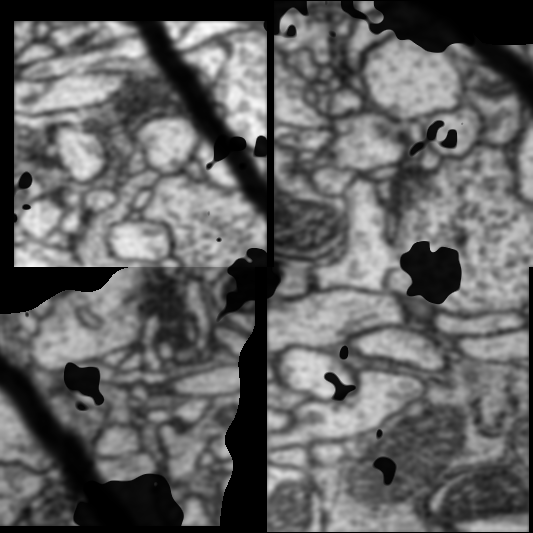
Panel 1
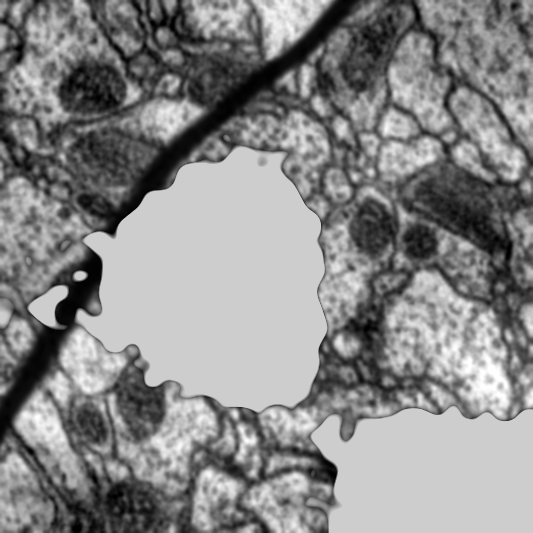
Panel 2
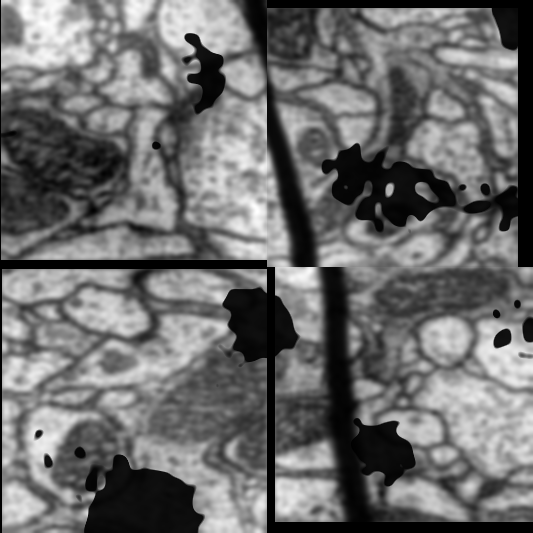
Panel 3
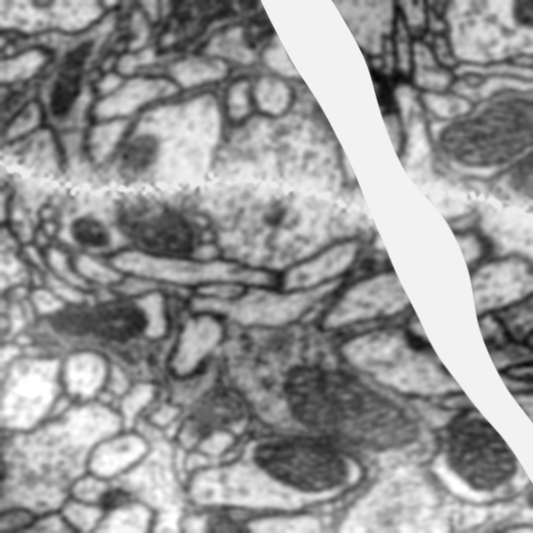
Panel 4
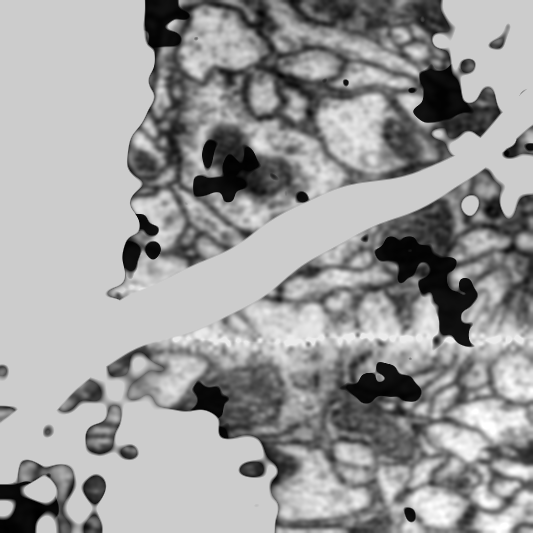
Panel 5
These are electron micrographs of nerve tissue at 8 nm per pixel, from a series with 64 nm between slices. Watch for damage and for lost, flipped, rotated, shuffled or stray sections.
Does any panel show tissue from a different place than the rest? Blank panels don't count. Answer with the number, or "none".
2

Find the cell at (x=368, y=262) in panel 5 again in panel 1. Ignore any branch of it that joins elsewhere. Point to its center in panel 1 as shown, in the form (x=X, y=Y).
(x=65, y=38)

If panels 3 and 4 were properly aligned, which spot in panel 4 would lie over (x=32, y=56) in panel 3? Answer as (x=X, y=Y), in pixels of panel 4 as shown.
(x=503, y=42)

